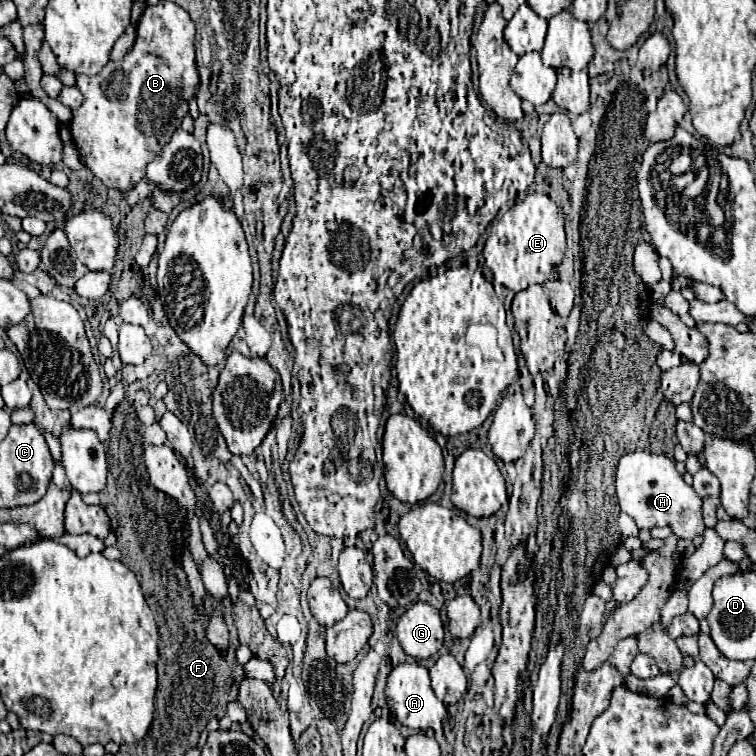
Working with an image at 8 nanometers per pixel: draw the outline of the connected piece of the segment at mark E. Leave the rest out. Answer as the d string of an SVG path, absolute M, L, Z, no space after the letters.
M531 192L525 200L511 206L503 218L493 223L483 248L485 266L493 272L497 284L519 292L531 284L543 284L551 278L565 254L565 230L561 208L545 194Z

